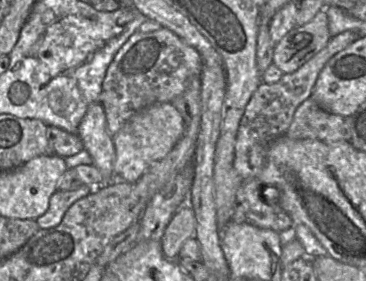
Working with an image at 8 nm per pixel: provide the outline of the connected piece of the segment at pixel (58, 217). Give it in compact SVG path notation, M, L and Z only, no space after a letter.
M81 185L72 191L57 190L49 200L47 211L36 219L40 229L50 229L59 225L67 210L79 199L89 195L94 188Z

